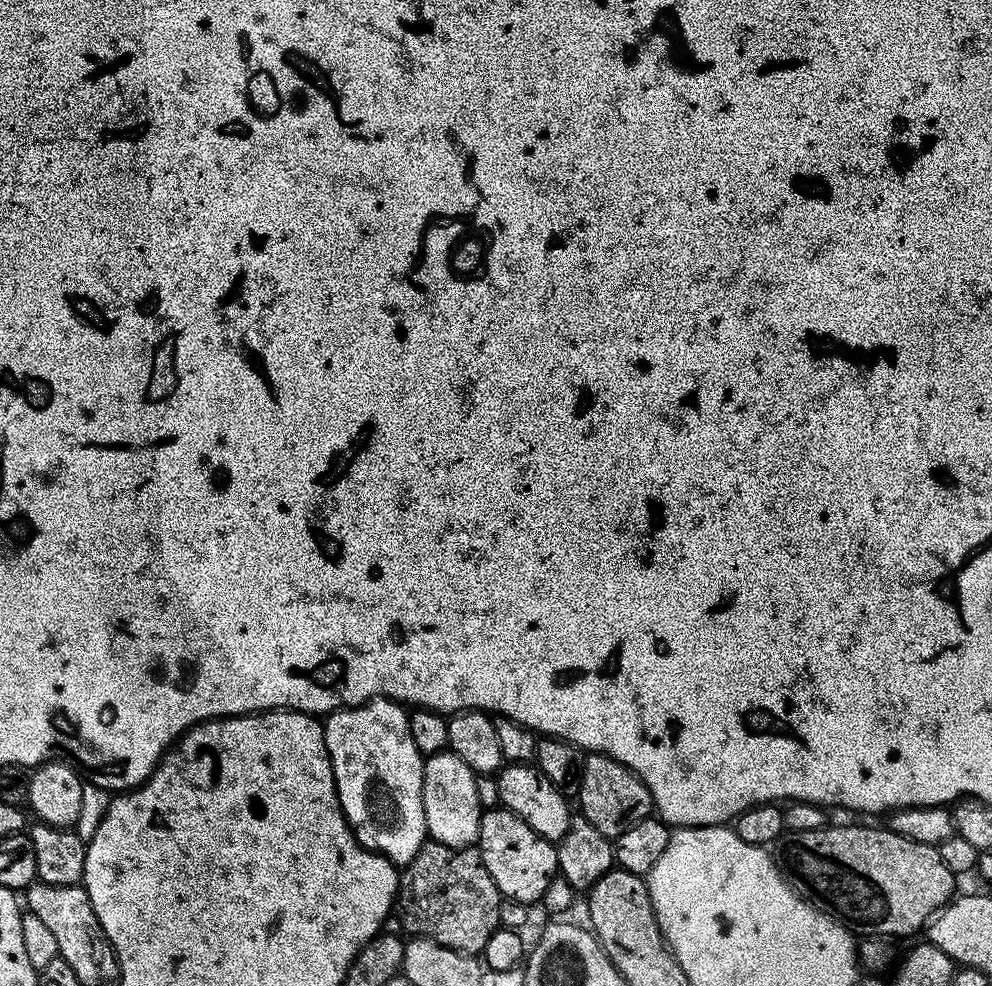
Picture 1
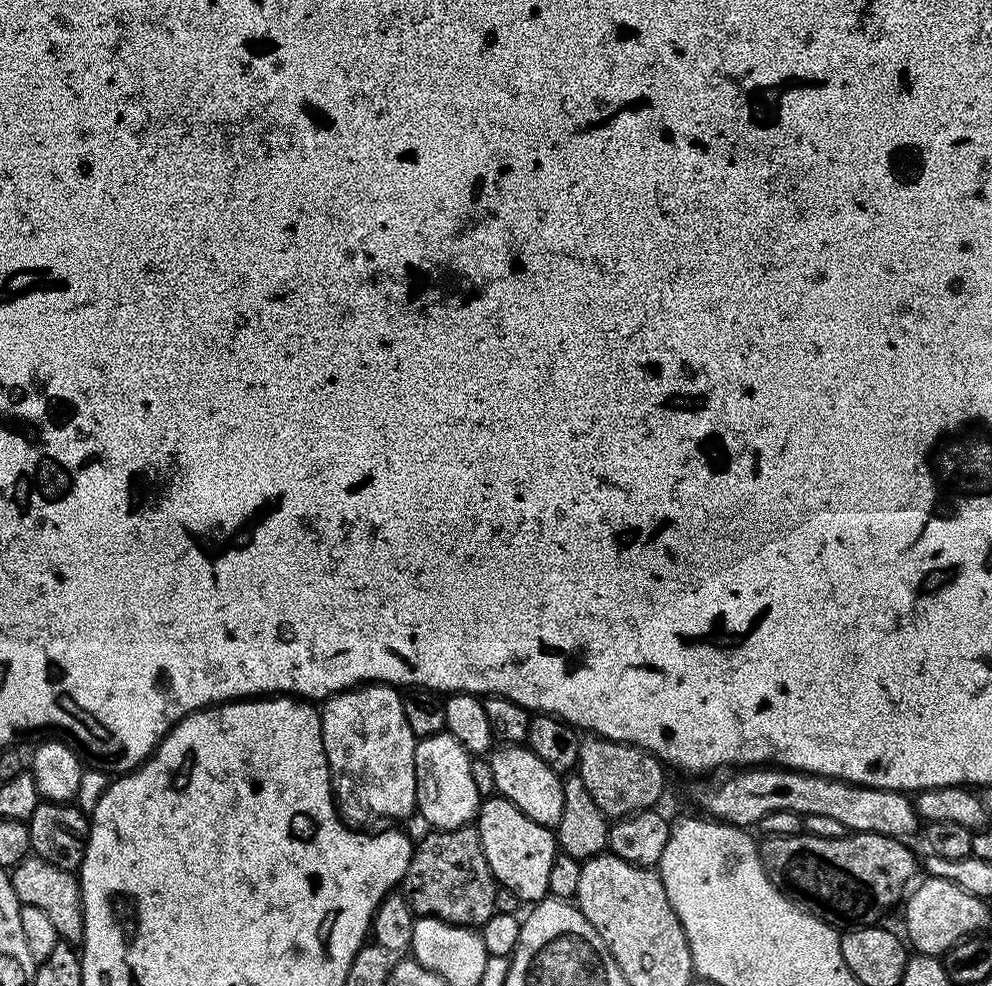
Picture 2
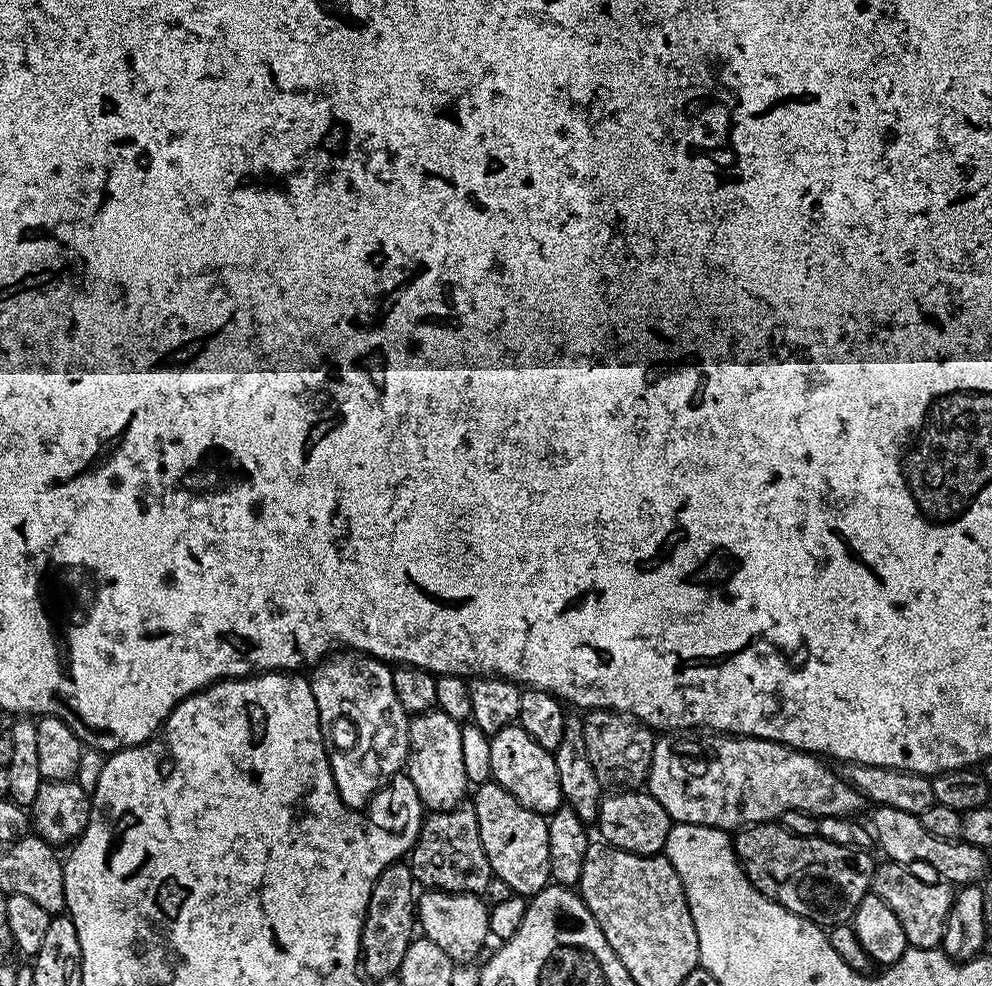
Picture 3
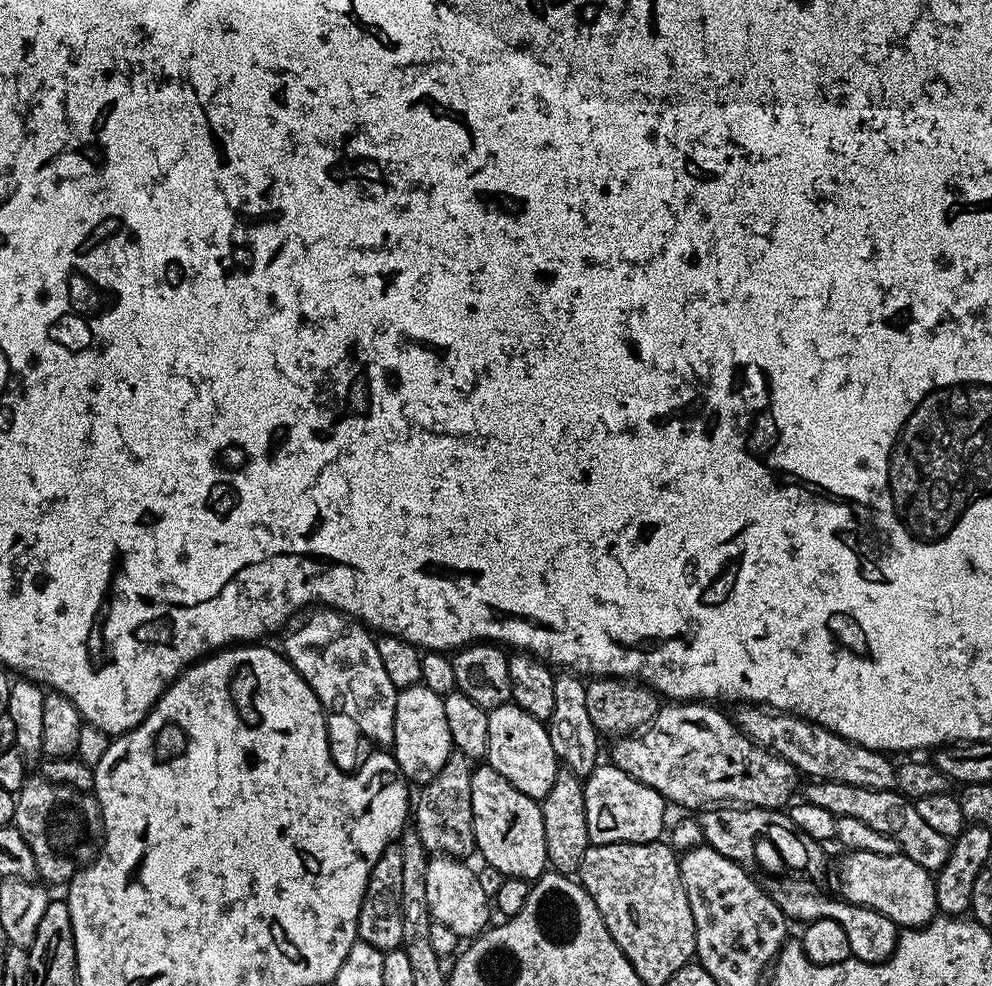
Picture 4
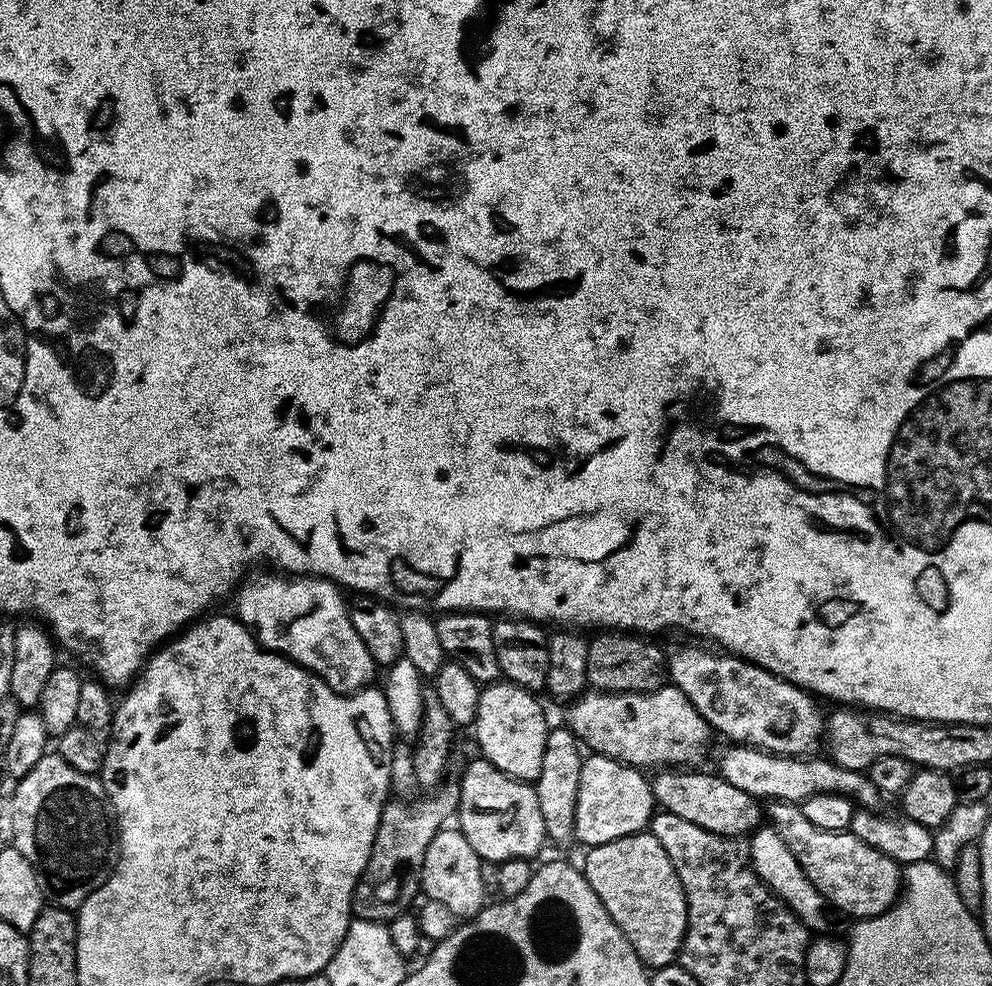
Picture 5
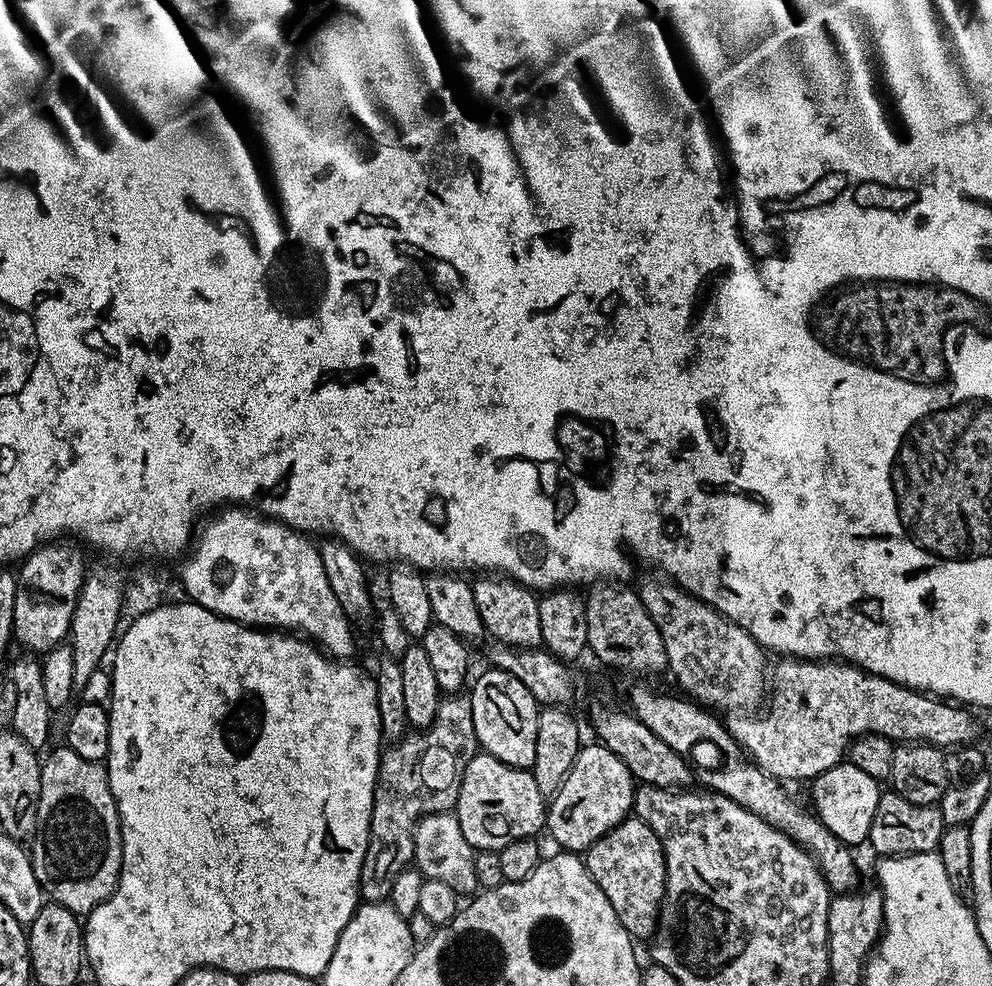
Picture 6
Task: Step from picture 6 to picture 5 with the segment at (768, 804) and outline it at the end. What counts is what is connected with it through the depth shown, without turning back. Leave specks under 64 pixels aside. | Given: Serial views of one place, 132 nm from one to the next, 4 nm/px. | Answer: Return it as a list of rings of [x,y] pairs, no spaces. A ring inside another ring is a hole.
[[[776,802],[771,805],[771,808],[771,827],[776,829],[782,842],[794,854],[794,858],[798,860],[798,865],[805,872],[806,878],[825,896],[827,903],[833,909],[834,907],[841,908],[846,915],[856,916],[852,918],[867,918],[888,911],[896,903],[902,892],[902,868],[894,858],[874,850],[874,846],[866,846],[866,842],[862,842],[862,838],[858,838],[851,830],[827,832],[814,826],[814,822],[810,822],[810,818],[806,818],[802,814],[799,804]]]

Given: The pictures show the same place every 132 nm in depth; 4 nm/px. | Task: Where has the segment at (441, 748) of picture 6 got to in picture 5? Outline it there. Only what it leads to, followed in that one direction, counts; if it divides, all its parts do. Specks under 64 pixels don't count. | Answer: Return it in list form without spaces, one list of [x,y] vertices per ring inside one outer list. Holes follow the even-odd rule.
[[[446,782],[413,802],[401,802],[395,798],[385,801],[368,864],[360,875],[358,899],[354,904],[355,919],[387,925],[389,921],[409,911],[408,903],[411,902],[412,895],[418,892],[418,873],[424,862],[428,843],[451,821],[451,817],[455,817],[459,807],[460,788],[454,782]]]

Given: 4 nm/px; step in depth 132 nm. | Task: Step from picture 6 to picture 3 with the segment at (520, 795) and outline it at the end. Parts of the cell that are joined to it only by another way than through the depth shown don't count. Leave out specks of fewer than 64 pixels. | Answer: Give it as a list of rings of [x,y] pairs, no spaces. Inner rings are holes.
[[[487,782],[475,789],[474,807],[478,830],[492,875],[502,878],[513,893],[531,898],[547,888],[548,874],[548,821],[541,813],[522,806],[498,783]]]

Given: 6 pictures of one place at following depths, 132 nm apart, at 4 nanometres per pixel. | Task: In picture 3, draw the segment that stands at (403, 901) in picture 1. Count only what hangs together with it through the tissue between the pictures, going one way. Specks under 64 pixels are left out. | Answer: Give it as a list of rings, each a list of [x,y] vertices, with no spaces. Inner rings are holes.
[[[457,806],[449,812],[425,815],[410,853],[412,878],[417,885],[437,892],[483,894],[492,881],[492,867],[484,853],[475,807]]]

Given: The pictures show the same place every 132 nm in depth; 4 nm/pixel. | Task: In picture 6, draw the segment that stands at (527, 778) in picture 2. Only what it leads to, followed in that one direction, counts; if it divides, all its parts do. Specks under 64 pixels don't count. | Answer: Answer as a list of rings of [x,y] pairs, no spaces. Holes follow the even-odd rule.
[[[488,670],[470,690],[474,730],[479,747],[487,755],[515,772],[531,773],[535,769],[540,741],[542,705],[521,679],[510,672]]]

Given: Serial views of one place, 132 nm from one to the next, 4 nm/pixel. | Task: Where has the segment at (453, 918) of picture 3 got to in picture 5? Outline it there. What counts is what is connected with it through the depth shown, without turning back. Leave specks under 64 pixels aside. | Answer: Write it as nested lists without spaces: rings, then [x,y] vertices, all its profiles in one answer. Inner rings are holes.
[[[445,826],[428,843],[424,852],[424,862],[418,873],[419,887],[427,899],[443,902],[449,910],[454,910],[457,918],[471,918],[486,904],[481,863],[479,854],[474,846],[470,846],[470,842],[466,842],[464,835],[455,827]]]

